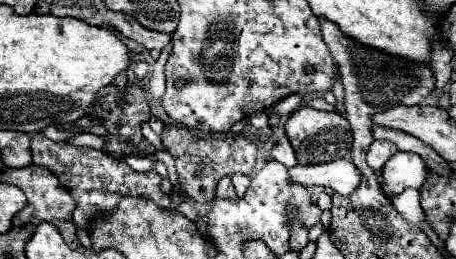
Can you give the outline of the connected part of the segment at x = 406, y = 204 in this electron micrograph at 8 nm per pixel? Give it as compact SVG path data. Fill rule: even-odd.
M405 189L399 197L393 197L391 203L395 205L395 209L413 225L421 225L421 221L427 223L427 217L421 209L421 197L417 189Z

